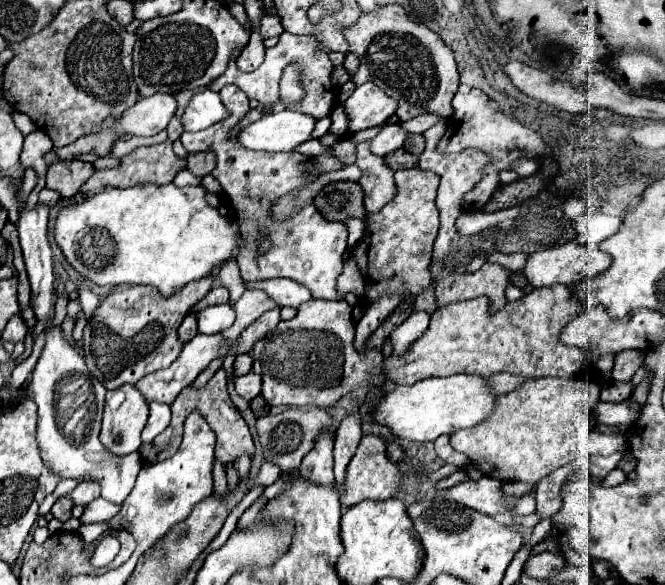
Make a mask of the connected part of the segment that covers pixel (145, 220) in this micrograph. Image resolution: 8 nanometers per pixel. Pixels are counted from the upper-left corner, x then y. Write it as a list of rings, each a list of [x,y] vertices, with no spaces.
[[[135,184],[131,188],[105,188],[93,196],[89,196],[87,200],[81,200],[77,204],[69,204],[65,208],[59,210],[57,214],[57,222],[55,222],[55,244],[63,250],[67,262],[79,272],[83,274],[85,278],[93,280],[95,284],[99,286],[117,286],[117,284],[149,284],[149,286],[155,286],[159,288],[159,292],[163,296],[169,296],[173,294],[177,288],[185,286],[187,282],[191,280],[199,280],[207,274],[213,272],[213,268],[225,260],[229,260],[231,256],[237,256],[235,250],[239,252],[239,246],[241,246],[241,236],[239,236],[239,228],[235,228],[233,222],[229,222],[229,218],[223,218],[215,208],[211,208],[205,200],[205,194],[207,190],[203,186],[183,186],[183,188],[177,188],[175,184],[165,184],[165,186],[155,186],[155,184]]]

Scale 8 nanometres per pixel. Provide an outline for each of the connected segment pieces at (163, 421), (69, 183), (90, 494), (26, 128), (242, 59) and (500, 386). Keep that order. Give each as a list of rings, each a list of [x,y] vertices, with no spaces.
[[[149,402],[149,420],[147,420],[147,426],[141,434],[143,444],[149,444],[157,434],[161,434],[167,428],[169,420],[171,420],[171,410],[167,404]]]
[[[55,160],[47,170],[47,188],[57,190],[63,198],[77,194],[83,182],[93,174],[93,166],[83,160]]]
[[[81,482],[81,484],[75,486],[75,490],[71,492],[69,498],[71,498],[73,504],[87,506],[95,498],[99,498],[99,484],[95,484],[95,482]]]
[[[13,112],[13,116],[15,116],[15,124],[17,124],[17,128],[19,128],[25,136],[35,128],[35,124],[33,124],[33,120],[31,120],[29,116],[19,114],[19,112]]]
[[[257,30],[251,32],[251,38],[249,38],[249,44],[245,46],[243,54],[239,56],[237,60],[237,66],[241,72],[253,72],[265,58],[265,46],[261,42],[261,36]]]
[[[501,372],[501,374],[495,374],[495,376],[491,376],[489,380],[491,380],[491,388],[495,388],[495,392],[499,392],[499,394],[505,394],[505,392],[511,392],[511,390],[515,390],[519,384],[523,384],[523,380],[525,380],[525,378]]]

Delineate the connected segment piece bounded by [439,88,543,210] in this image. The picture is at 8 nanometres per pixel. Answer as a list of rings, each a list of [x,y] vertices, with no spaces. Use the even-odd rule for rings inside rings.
[[[477,88],[469,92],[459,90],[453,98],[453,108],[455,114],[447,120],[447,130],[439,140],[439,152],[451,154],[451,152],[463,152],[467,148],[477,148],[491,156],[491,162],[485,166],[487,176],[483,176],[481,182],[471,192],[467,192],[467,196],[463,196],[463,210],[481,210],[499,186],[499,170],[509,170],[517,158],[537,158],[543,150],[543,140],[537,132],[533,132],[525,124],[505,116],[499,110],[497,102],[489,100]]]

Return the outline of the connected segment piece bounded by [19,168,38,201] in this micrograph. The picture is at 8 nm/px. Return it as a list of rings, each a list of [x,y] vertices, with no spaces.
[[[32,168],[27,169],[21,186],[21,192],[19,193],[19,198],[21,198],[21,200],[27,200],[29,194],[36,185],[37,180],[38,177],[36,172]]]

